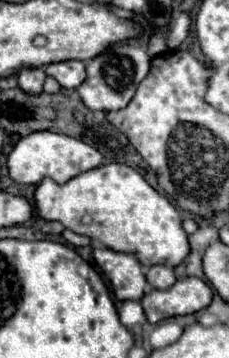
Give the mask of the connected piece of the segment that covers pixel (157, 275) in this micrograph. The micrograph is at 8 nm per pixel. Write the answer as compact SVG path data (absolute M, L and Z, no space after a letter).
M152 265L146 273L146 279L154 289L168 289L176 283L174 269L166 267L166 265Z

